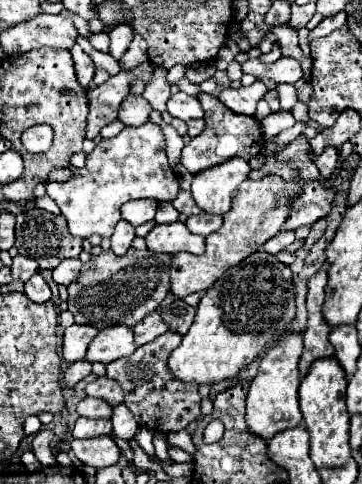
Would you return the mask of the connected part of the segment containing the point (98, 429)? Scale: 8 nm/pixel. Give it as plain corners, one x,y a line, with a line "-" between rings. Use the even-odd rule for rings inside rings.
79,417
73,427
73,437
99,437
111,433
111,421
109,419
87,419

